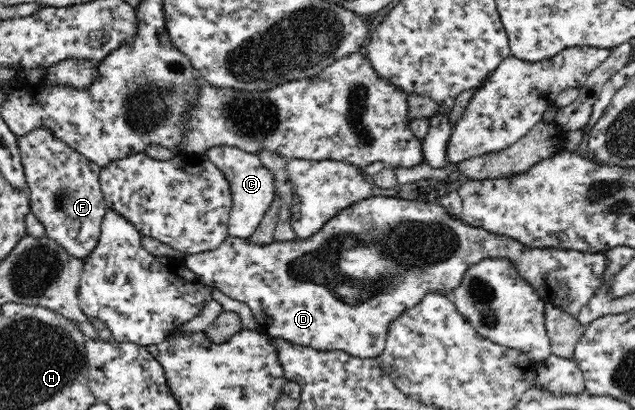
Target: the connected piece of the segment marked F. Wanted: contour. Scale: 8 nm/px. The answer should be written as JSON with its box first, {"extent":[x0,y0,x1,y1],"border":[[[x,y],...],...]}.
{"extent":[18,127,108,260],"border":[[[48,127],[21,136],[18,146],[30,209],[42,221],[44,236],[55,240],[69,255],[84,260],[98,244],[101,220],[108,210],[99,181],[101,166],[54,137]]]}

